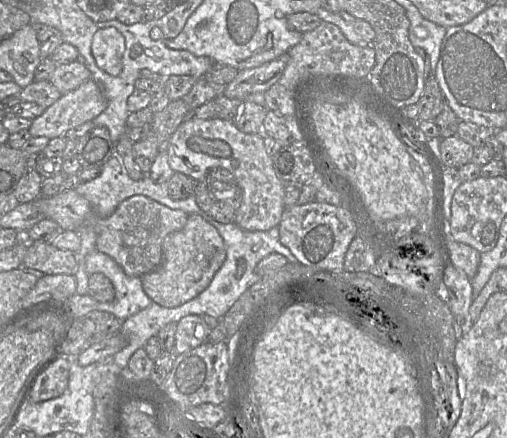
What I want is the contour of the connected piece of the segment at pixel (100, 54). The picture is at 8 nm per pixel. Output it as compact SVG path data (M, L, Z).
M116 28L97 31L92 40L92 54L97 67L111 76L122 71L122 59L125 52L125 38Z

